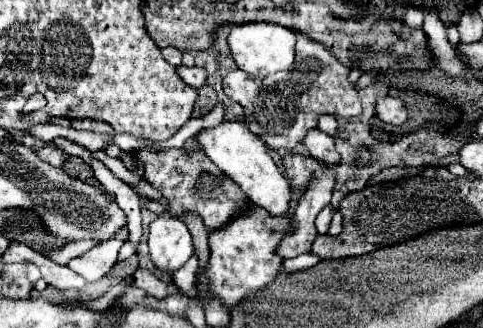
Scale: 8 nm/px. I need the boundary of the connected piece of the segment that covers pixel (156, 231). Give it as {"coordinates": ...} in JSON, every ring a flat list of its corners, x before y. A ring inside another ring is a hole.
{"coordinates":[[158,216,150,224,148,248,154,266,166,274,174,274,192,256,192,236,186,224,176,216]]}

